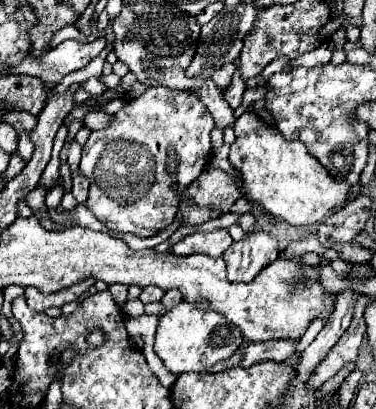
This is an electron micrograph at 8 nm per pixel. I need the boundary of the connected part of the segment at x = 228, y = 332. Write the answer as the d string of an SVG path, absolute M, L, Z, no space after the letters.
M182 301L160 317L154 351L158 357L162 357L164 365L172 373L180 375L184 371L204 371L206 367L212 367L218 361L230 359L242 343L244 337L240 329L236 329L236 325L232 325L224 315L212 311L204 301L194 305Z

